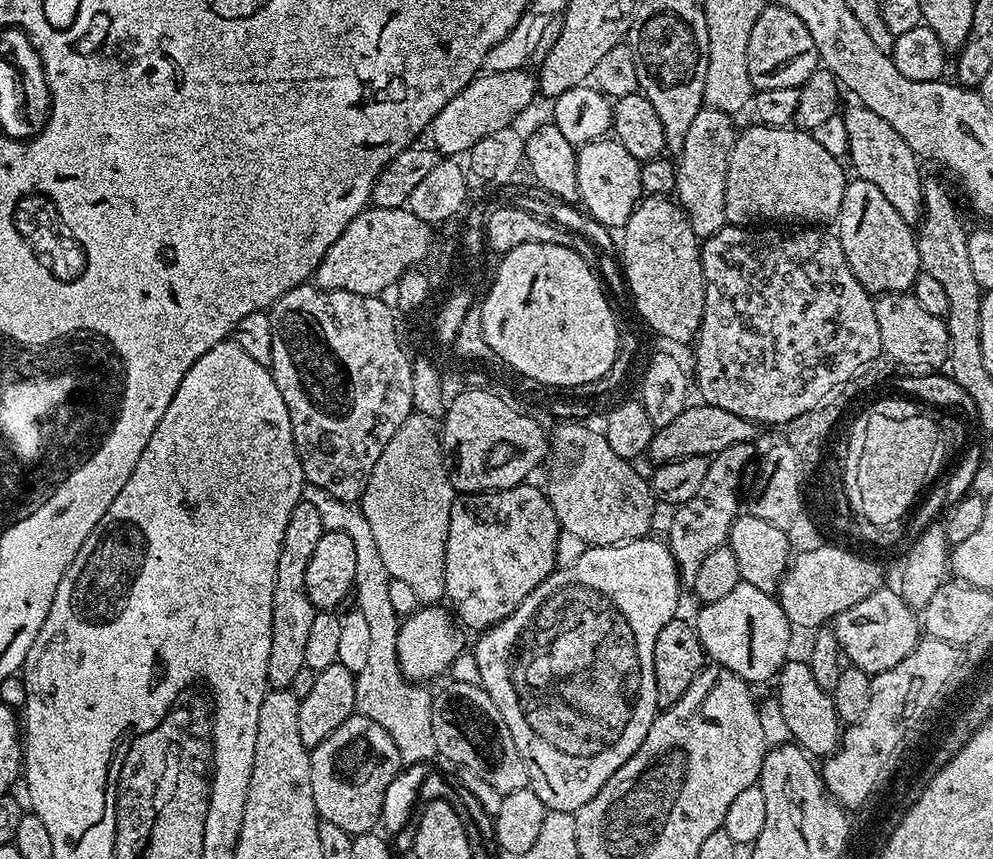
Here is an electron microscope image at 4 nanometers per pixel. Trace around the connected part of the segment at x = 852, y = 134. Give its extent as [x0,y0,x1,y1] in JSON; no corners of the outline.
[842,102,925,226]

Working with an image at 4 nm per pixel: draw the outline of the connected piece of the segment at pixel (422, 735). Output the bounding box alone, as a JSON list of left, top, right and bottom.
[302,484,437,765]

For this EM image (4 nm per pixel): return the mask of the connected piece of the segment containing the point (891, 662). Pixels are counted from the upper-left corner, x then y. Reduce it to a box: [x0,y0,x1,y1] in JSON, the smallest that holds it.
[834,586,922,677]

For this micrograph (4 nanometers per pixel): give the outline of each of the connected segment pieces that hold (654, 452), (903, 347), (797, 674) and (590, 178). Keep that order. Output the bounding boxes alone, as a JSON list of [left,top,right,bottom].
[[646,402,758,466],[874,292,950,370],[774,659,842,757],[575,138,644,230]]

